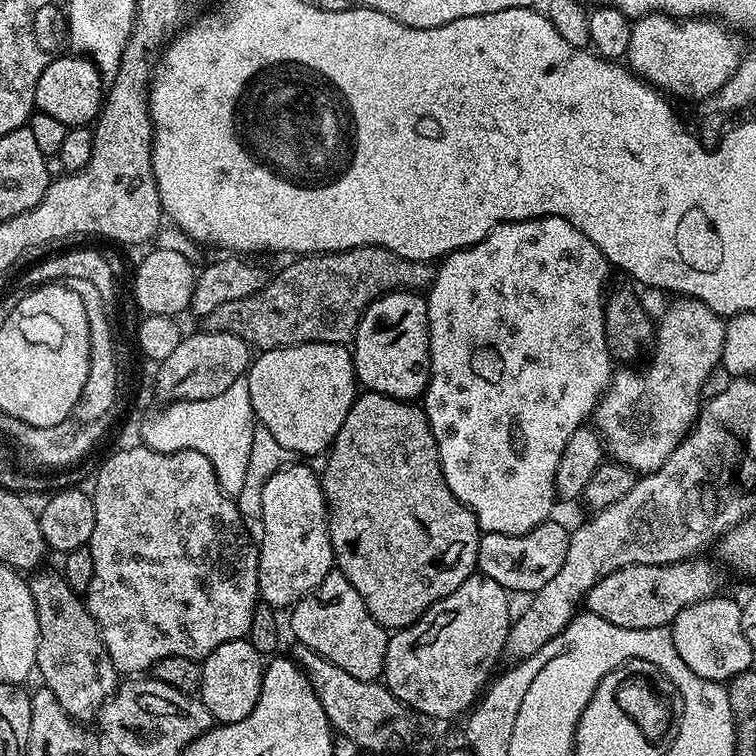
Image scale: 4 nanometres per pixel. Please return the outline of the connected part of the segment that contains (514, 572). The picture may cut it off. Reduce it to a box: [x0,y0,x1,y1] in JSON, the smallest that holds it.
[477,518,570,593]

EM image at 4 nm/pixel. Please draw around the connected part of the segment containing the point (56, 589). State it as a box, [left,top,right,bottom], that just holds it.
[28,571,118,722]

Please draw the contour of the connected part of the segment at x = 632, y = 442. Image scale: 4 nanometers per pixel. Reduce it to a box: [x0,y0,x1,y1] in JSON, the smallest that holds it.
[594,298,725,474]

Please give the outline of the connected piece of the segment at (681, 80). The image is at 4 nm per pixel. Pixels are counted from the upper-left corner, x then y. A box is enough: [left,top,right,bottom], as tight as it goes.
[626,12,746,102]

